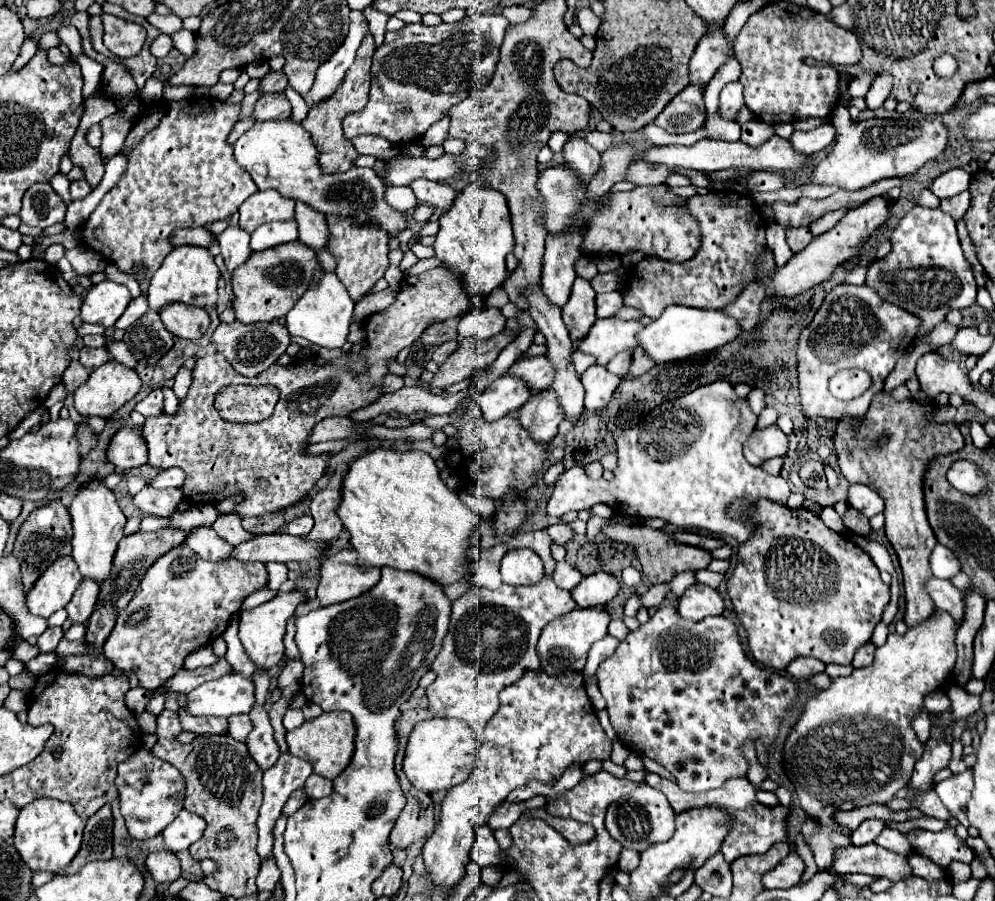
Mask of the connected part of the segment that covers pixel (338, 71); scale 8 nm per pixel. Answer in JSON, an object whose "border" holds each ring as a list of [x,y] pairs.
{"border":[[[352,11],[350,13],[350,33],[344,39],[344,43],[340,45],[340,49],[320,65],[320,69],[316,71],[314,85],[310,89],[310,93],[304,95],[304,101],[308,107],[316,107],[322,101],[326,101],[328,97],[332,97],[332,93],[336,93],[338,85],[342,85],[346,71],[350,69],[356,49],[360,47],[366,31],[368,31],[368,21],[364,17],[364,13],[360,11]]]}

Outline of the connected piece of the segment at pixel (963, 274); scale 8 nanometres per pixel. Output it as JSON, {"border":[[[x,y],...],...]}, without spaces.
{"border":[[[914,207],[904,219],[900,219],[892,237],[892,251],[886,259],[878,259],[868,265],[866,285],[870,285],[880,299],[906,309],[920,317],[920,333],[916,341],[926,339],[932,329],[944,321],[950,309],[964,309],[976,303],[976,281],[968,261],[962,255],[956,235],[956,221],[940,209]]]}

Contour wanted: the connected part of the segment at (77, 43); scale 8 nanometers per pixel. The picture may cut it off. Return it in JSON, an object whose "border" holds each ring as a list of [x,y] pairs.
{"border":[[[68,25],[68,27],[60,27],[60,29],[58,29],[58,35],[60,35],[62,43],[68,45],[72,57],[78,57],[78,55],[84,53],[84,49],[82,49],[82,41],[80,41],[80,33],[78,33],[76,27],[72,27],[72,25]]]}

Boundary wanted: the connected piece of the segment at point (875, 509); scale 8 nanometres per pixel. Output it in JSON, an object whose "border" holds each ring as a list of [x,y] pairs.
{"border":[[[850,485],[848,505],[852,505],[854,509],[858,509],[866,517],[878,515],[884,509],[884,501],[876,495],[876,491],[872,491],[866,485]]]}

